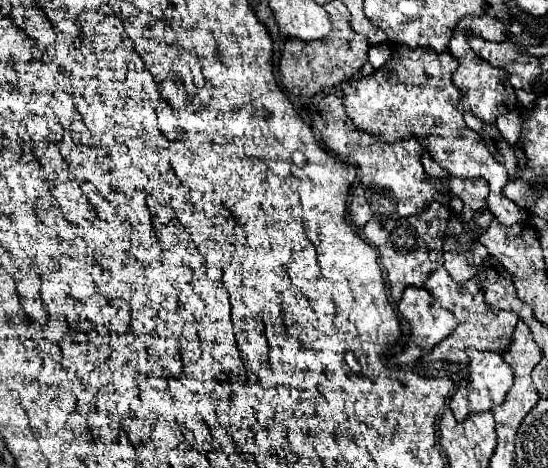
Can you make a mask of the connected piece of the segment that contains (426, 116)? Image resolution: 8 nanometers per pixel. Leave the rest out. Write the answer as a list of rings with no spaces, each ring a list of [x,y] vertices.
[[[395,45],[391,59],[377,69],[375,75],[353,83],[357,87],[355,95],[345,93],[343,99],[347,115],[355,125],[377,133],[387,143],[397,139],[417,139],[429,155],[445,171],[449,171],[449,175],[485,177],[491,189],[487,203],[499,223],[515,225],[519,221],[527,221],[529,213],[521,211],[517,203],[501,195],[501,189],[509,181],[505,167],[491,157],[481,137],[465,125],[463,115],[457,109],[461,93],[451,79],[456,69],[457,61],[449,55],[449,51],[437,53],[427,47],[409,49],[405,45]]]

